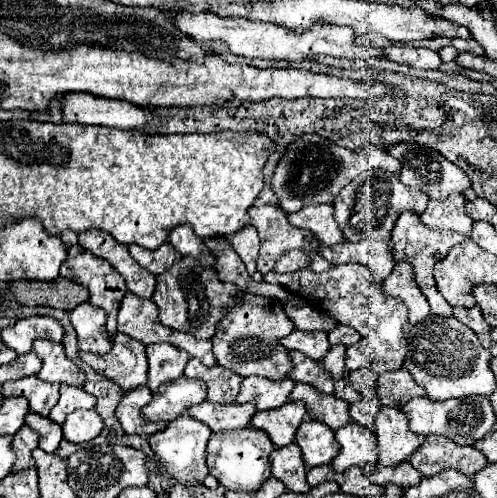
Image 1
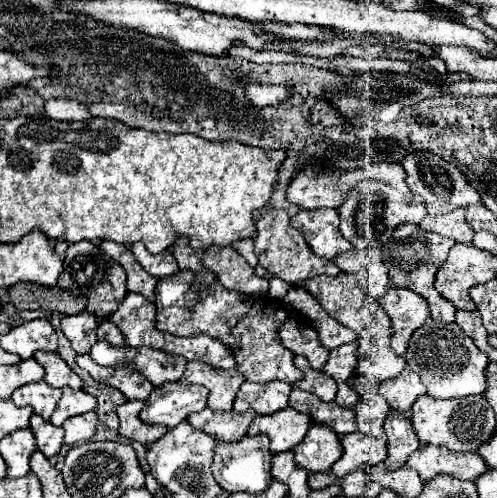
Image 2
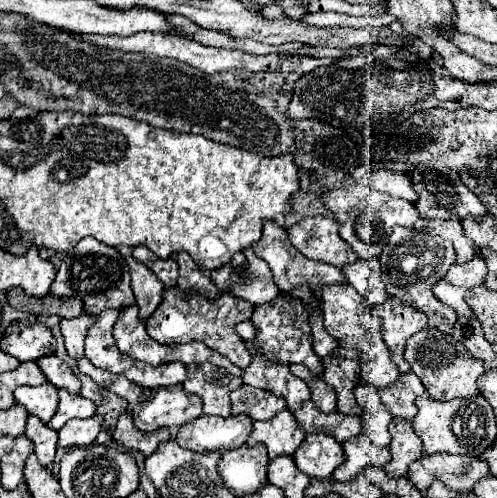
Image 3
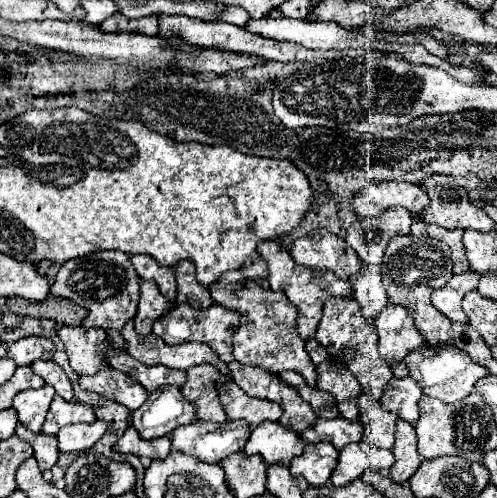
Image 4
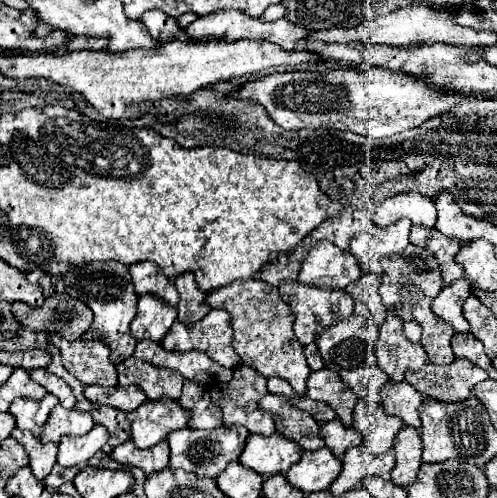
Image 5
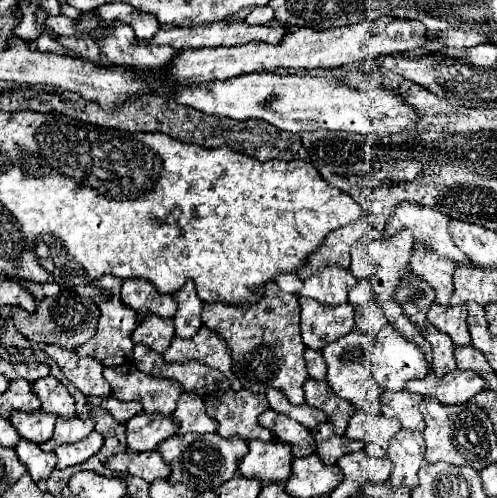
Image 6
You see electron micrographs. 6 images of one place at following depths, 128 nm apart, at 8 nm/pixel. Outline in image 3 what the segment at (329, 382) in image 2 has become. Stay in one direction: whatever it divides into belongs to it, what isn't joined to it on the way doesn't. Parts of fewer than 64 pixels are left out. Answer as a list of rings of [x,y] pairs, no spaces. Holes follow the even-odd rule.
[[[290,364],[290,372],[298,378],[302,378],[312,392],[312,402],[316,404],[316,408],[320,408],[322,412],[330,414],[336,410],[336,392],[332,386],[328,386],[320,376],[312,376],[308,372],[308,368],[304,368],[302,364]]]

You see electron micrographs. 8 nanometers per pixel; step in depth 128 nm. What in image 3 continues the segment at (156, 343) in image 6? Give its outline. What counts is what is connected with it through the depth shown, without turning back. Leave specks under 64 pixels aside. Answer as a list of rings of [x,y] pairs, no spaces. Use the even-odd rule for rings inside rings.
[[[124,256],[128,266],[130,266],[130,276],[132,276],[132,292],[136,298],[136,304],[140,306],[140,316],[144,320],[148,320],[152,316],[152,312],[158,308],[158,304],[162,302],[162,284],[160,280],[138,260],[134,260],[132,256]]]

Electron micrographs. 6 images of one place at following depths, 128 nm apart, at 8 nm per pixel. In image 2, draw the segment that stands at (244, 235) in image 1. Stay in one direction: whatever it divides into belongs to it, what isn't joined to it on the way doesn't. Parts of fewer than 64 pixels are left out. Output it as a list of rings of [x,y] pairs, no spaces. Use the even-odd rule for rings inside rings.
[[[254,238],[240,240],[240,242],[234,244],[234,248],[236,248],[244,258],[246,258],[246,262],[248,262],[250,266],[258,265],[258,258],[256,258],[256,254],[254,254]]]

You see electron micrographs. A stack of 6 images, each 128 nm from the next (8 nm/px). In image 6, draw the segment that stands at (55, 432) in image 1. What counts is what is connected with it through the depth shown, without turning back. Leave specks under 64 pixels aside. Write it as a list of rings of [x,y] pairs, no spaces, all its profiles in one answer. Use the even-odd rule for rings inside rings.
[[[20,438],[16,442],[16,454],[18,454],[20,462],[28,468],[34,482],[46,480],[56,466],[54,452],[44,452],[44,450],[40,450],[38,444],[32,444],[30,440],[24,440],[24,438]]]

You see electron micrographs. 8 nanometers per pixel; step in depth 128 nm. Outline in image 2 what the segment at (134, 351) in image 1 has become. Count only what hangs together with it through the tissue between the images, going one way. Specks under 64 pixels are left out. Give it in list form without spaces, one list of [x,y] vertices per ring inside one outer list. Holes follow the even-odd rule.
[[[105,320],[102,322],[96,330],[96,335],[99,340],[106,340],[116,347],[126,344],[124,336],[121,332],[118,332],[116,324],[111,320]],[[88,354],[76,356],[76,364],[82,370],[86,370],[94,380],[118,388],[128,400],[146,400],[154,388],[130,364],[120,364],[120,368],[104,368],[104,366],[96,364]]]

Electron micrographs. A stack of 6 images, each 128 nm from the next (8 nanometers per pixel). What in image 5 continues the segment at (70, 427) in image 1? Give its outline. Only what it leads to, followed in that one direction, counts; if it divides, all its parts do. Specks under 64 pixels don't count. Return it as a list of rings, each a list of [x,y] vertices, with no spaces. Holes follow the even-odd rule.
[[[94,426],[84,436],[64,436],[64,440],[60,440],[58,464],[82,466],[106,444],[106,440],[108,440],[108,432],[104,426]]]

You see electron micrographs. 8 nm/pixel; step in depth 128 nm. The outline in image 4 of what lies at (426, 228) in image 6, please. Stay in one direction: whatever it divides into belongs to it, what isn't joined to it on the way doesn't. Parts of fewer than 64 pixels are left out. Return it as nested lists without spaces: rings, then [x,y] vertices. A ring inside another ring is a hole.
[[[404,180],[388,182],[388,206],[404,206],[412,214],[420,214],[426,204],[428,204],[428,194],[424,192],[422,186]]]

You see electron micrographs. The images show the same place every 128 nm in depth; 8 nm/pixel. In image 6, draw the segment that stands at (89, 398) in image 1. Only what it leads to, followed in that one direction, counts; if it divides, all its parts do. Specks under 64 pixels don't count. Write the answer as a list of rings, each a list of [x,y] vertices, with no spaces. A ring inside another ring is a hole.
[[[58,416],[52,440],[56,442],[56,446],[60,446],[60,444],[74,444],[74,442],[86,438],[92,430],[94,430],[94,420],[92,418],[86,418],[86,420],[82,420],[82,418],[64,420],[62,416]]]

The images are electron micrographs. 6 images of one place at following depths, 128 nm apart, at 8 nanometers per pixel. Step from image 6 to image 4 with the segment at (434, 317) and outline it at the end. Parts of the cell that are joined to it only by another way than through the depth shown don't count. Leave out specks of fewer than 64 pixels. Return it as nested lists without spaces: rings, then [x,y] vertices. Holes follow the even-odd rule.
[[[468,270],[462,274],[454,274],[448,284],[444,288],[438,288],[436,292],[432,292],[432,304],[446,314],[452,322],[468,322],[468,316],[462,310],[462,298],[466,296],[466,292],[474,290],[478,286],[480,276],[476,276],[476,272]]]

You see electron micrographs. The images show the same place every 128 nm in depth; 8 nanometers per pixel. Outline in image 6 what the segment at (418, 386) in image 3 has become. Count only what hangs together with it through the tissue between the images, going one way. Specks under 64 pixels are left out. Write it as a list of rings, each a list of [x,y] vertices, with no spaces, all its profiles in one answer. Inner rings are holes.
[[[408,390],[382,392],[380,402],[382,402],[382,414],[386,418],[396,418],[402,422],[404,428],[414,430],[414,432],[424,430],[424,420],[418,412],[418,406],[422,402],[420,394],[412,394]]]

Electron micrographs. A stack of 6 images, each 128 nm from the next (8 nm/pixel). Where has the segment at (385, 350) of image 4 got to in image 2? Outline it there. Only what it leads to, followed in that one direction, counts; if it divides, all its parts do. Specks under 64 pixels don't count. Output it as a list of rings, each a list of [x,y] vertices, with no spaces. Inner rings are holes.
[[[388,286],[388,292],[378,302],[392,320],[392,348],[396,354],[404,356],[412,332],[420,328],[420,324],[424,324],[430,316],[428,304],[416,292],[396,286]]]

